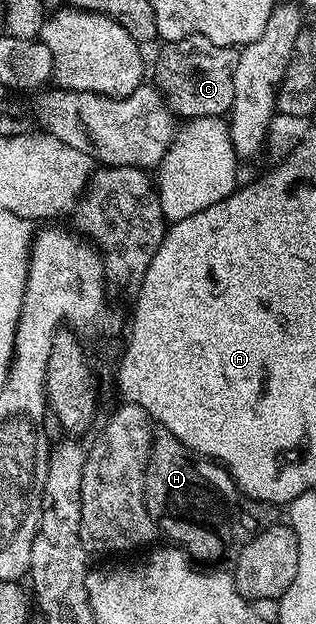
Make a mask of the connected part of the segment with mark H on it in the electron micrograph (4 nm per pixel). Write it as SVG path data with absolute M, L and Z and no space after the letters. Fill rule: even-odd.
M164 430L153 433L153 445L149 451L149 461L145 467L145 505L154 525L170 536L174 545L180 546L194 561L221 560L224 556L236 557L247 542L251 542L260 532L278 523L278 509L262 500L252 500L238 488L233 477L220 464L198 458L185 444Z

